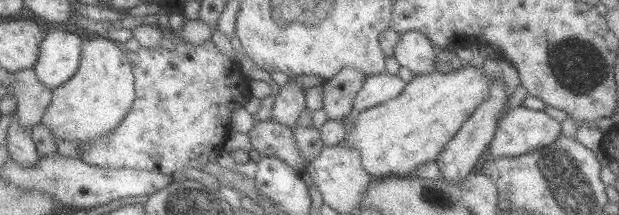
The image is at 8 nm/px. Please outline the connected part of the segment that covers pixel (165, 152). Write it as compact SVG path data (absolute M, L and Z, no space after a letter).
M212 39L200 45L185 44L183 41L180 43L175 42L175 45L176 49L172 51L167 50L167 48L161 48L160 46L155 48L145 48L141 46L136 51L126 50L126 55L128 59L132 61L133 70L136 73L137 98L127 118L123 119L123 122L120 122L116 129L113 129L101 138L97 137L94 141L87 141L84 145L78 142L80 158L87 164L101 168L134 168L135 170L141 171L160 172L167 176L180 176L187 168L203 170L204 166L209 162L209 158L211 158L211 152L218 153L218 151L223 149L223 144L225 144L225 140L227 140L227 134L231 132L231 116L233 116L233 112L244 108L245 104L247 104L248 96L251 95L251 91L249 90L250 78L241 73L241 67L238 61L225 54L222 50L219 50L217 44L214 44Z

